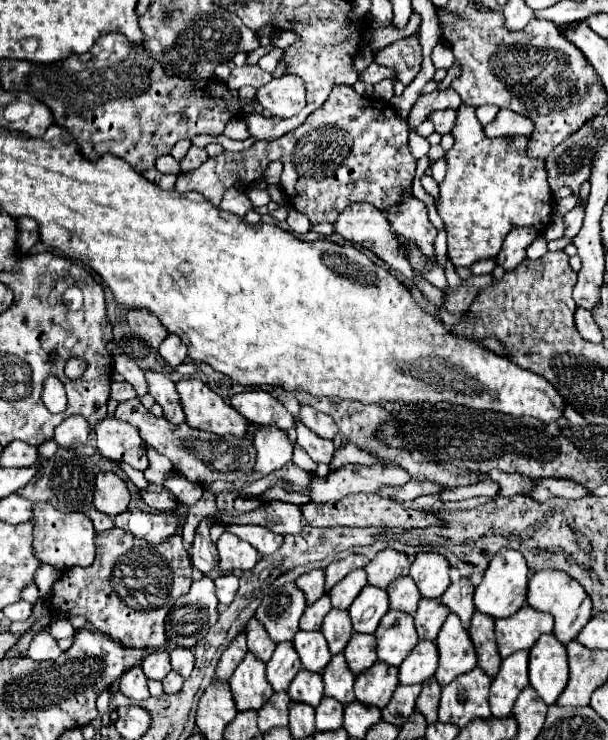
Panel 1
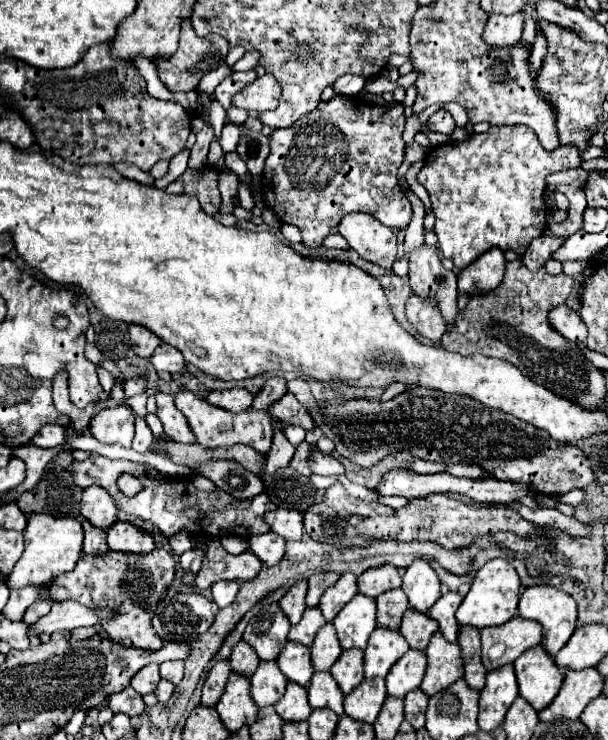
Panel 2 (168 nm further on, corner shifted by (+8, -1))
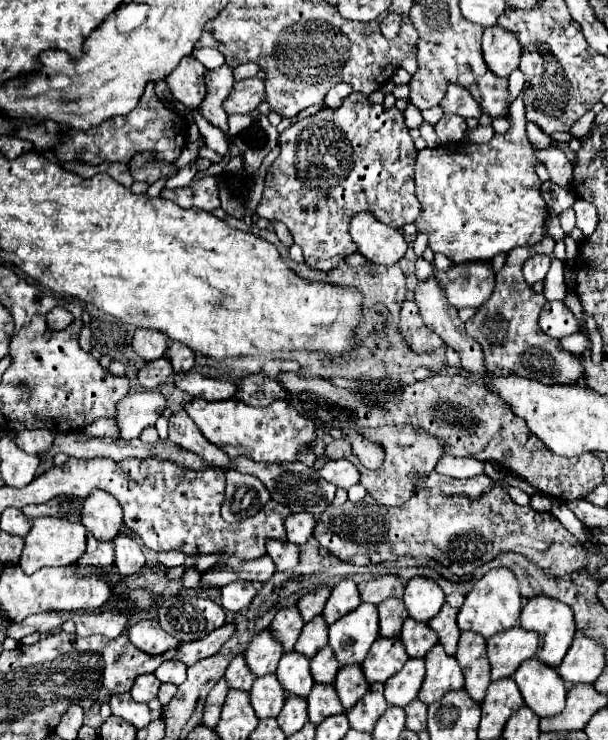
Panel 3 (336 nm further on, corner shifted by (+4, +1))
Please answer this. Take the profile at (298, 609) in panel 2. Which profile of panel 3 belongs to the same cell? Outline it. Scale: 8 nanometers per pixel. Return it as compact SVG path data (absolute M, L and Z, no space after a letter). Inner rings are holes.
M285 606L285 608L279 608L273 622L271 622L271 630L273 634L277 636L277 640L283 644L285 652L293 650L299 634L301 634L301 628L303 628L303 618L299 616L299 608L297 606Z

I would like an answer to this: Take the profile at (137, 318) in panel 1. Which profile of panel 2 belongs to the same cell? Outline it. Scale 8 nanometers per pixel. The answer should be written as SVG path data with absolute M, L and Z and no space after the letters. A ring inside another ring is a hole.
M139 324L129 326L129 336L131 336L133 352L141 358L151 358L155 348L161 344L159 336L153 336L153 332L147 332L147 328L143 328Z

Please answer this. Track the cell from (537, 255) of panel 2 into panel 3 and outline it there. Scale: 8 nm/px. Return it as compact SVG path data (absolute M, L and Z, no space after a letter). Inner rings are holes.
M535 254L529 260L525 260L523 276L529 284L535 284L537 280L543 280L547 276L549 266L551 266L551 258L547 254Z

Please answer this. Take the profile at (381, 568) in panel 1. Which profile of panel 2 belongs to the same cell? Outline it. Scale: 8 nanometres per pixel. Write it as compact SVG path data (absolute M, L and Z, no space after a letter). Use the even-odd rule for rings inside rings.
M383 564L363 572L357 580L357 586L359 586L359 594L377 598L383 592L401 588L401 574L393 564Z

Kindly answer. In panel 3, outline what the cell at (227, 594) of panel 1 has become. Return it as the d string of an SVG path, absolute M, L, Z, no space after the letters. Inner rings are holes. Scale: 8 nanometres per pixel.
M235 580L227 586L221 588L221 606L225 610L237 612L243 606L251 604L251 598L257 594L257 588L253 582L243 582L243 580Z

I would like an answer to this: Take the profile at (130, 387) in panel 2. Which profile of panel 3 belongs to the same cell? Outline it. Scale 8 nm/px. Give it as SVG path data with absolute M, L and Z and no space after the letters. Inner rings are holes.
M165 358L147 362L139 372L137 372L137 380L145 390L153 390L159 388L161 384L167 382L167 378L173 374L171 364Z

